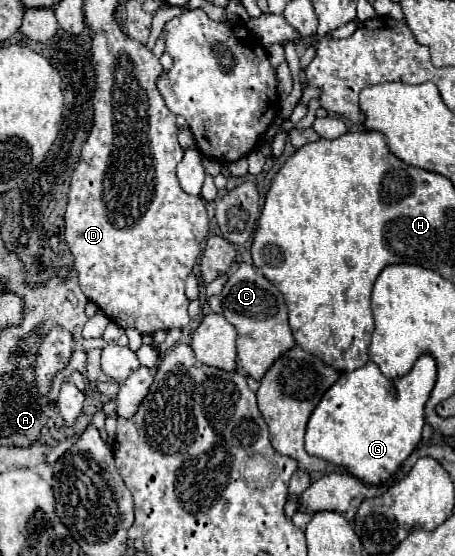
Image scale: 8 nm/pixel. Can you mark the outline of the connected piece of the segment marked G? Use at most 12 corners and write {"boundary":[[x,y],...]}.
{"boundary":[[437,368],[341,374],[305,450],[389,480],[421,440]]}

